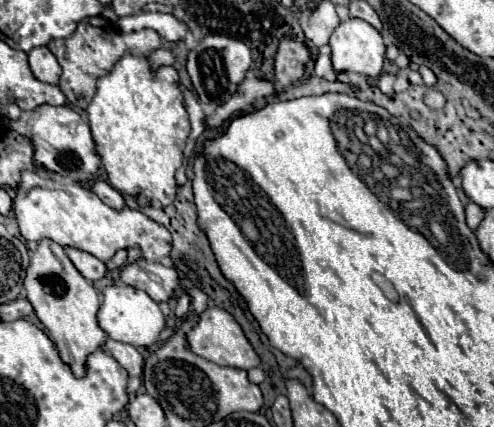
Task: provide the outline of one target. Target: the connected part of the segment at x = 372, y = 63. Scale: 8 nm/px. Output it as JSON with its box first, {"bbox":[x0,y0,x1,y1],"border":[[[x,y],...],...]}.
{"bbox":[330,18,384,76],"border":[[[360,18],[340,22],[330,36],[332,64],[336,70],[348,70],[364,76],[380,76],[384,64],[384,40],[380,32]]]}

